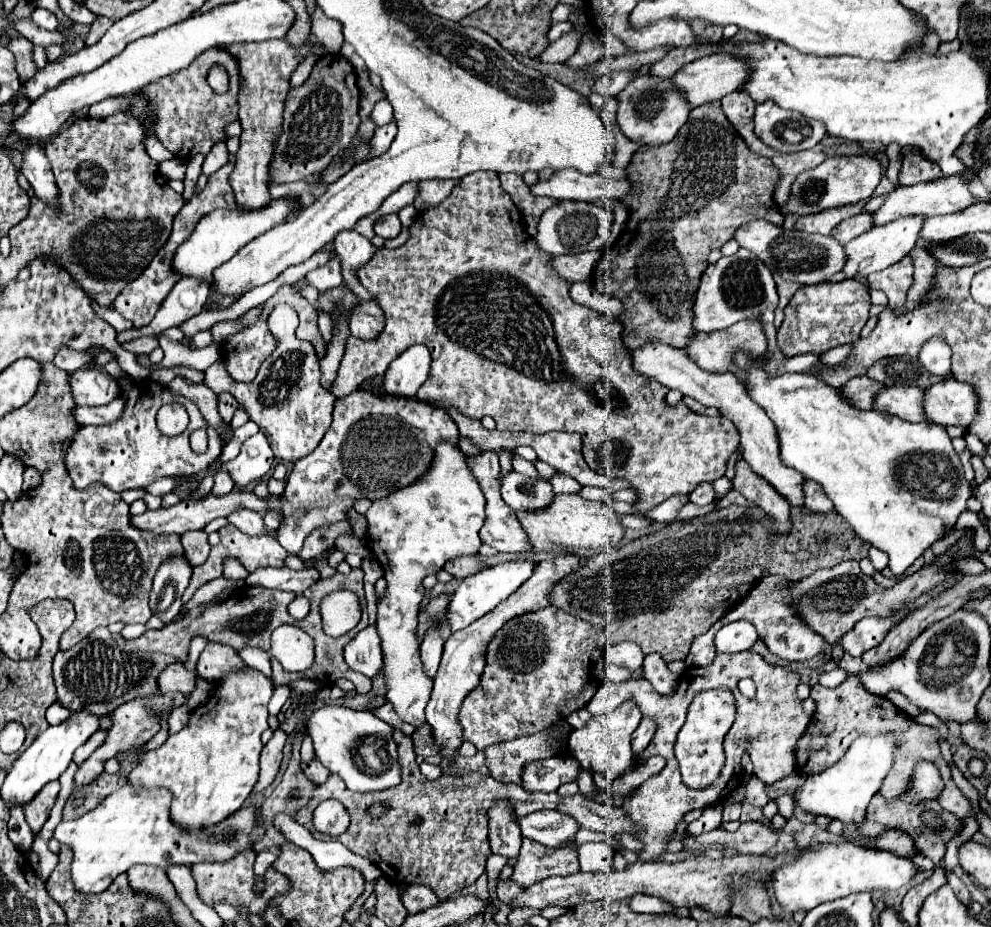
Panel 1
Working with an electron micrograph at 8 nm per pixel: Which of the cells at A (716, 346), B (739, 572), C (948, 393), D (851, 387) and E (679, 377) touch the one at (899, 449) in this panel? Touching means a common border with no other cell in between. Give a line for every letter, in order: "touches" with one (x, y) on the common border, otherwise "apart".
A: touches (741, 368)
B: touches (852, 527)
C: touches (936, 423)
D: touches (850, 403)
E: touches (776, 431)

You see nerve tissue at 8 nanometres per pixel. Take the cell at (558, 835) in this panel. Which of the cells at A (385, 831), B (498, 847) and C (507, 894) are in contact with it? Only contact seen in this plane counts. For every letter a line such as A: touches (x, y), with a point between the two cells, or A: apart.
A: touches (556, 811)
B: touches (518, 827)
C: apart

